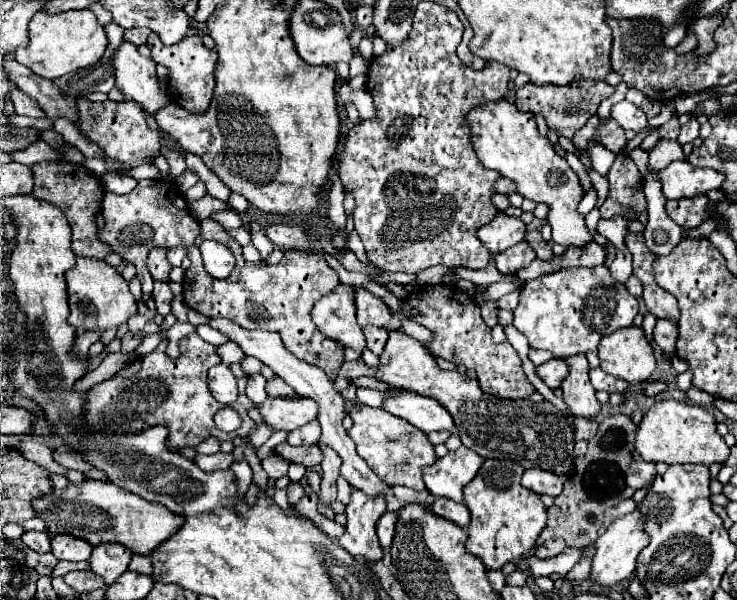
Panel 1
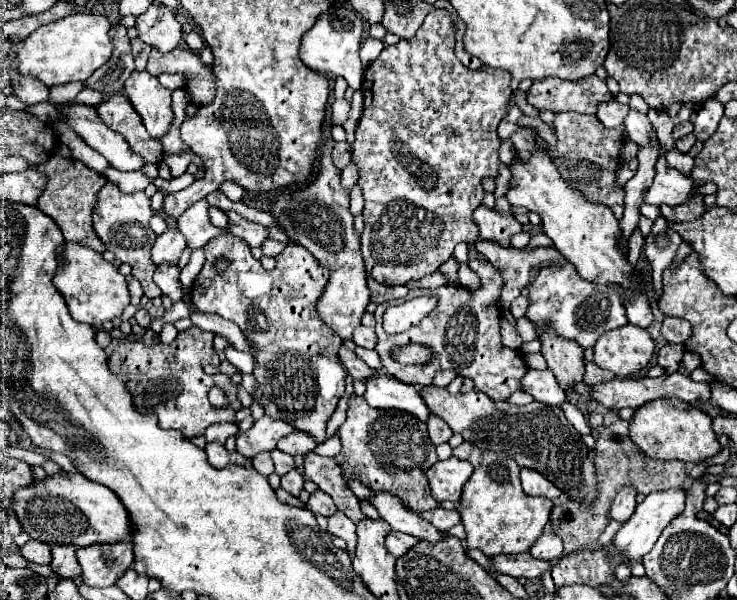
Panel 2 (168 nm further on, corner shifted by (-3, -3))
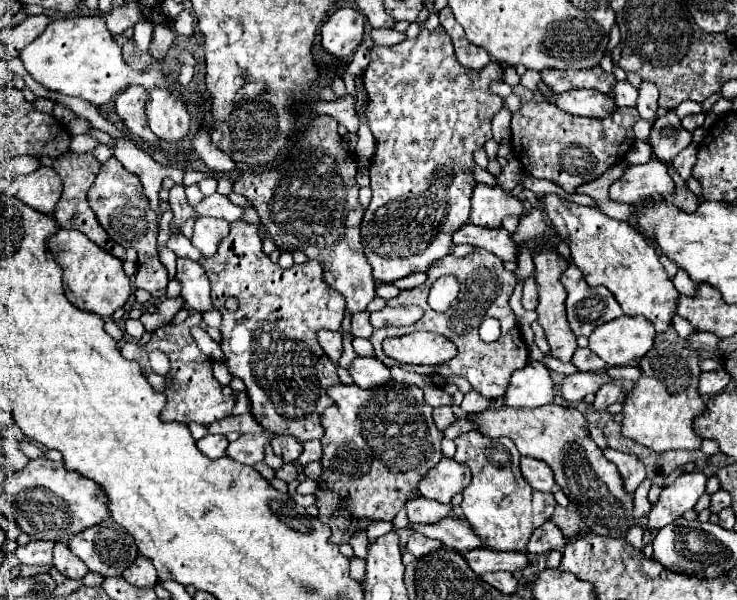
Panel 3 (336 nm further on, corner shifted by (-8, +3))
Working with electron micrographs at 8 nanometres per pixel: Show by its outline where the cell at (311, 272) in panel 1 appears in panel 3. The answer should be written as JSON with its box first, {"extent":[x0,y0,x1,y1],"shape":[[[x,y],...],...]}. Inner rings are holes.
{"extent":[198,222,346,442],"shape":[[[248,222],[230,224],[230,232],[218,244],[216,254],[210,258],[202,256],[198,262],[206,270],[206,276],[212,286],[212,306],[222,314],[220,346],[224,352],[224,362],[230,374],[246,384],[246,394],[250,398],[250,412],[256,418],[256,422],[276,436],[292,434],[300,442],[308,442],[314,438],[320,440],[324,434],[320,424],[320,414],[332,402],[326,396],[326,390],[332,384],[340,384],[340,380],[336,376],[336,366],[330,362],[330,358],[324,354],[324,350],[316,340],[316,330],[320,328],[340,330],[346,308],[346,304],[342,302],[342,294],[338,294],[338,290],[330,288],[322,280],[322,268],[314,260],[302,266],[294,264],[288,270],[274,264],[262,252],[262,240],[258,228]],[[228,298],[238,300],[236,310],[228,310],[224,306]]]}

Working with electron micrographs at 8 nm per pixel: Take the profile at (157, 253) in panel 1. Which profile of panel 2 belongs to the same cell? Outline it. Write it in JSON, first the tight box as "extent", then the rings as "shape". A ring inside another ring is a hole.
{"extent":[151,228,185,264],"shape":[[[167,228],[153,244],[151,248],[151,260],[159,264],[177,264],[181,258],[181,252],[185,250],[185,238],[179,230]]]}

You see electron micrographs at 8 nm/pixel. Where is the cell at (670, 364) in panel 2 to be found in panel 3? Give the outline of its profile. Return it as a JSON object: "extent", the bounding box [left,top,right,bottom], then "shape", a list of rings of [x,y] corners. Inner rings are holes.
{"extent":[622,342,704,452],"shape":[[[662,342],[656,344],[640,362],[642,370],[638,382],[624,398],[622,406],[622,434],[654,452],[666,450],[696,450],[702,444],[692,430],[694,416],[704,410],[704,400],[698,394],[698,352],[688,344]]]}

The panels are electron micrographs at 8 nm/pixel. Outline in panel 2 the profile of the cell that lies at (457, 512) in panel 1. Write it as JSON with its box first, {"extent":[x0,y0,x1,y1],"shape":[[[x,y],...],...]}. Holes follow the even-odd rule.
{"extent":[421,506,461,532],"shape":[[[437,506],[435,510],[427,510],[427,512],[421,512],[423,518],[427,518],[437,530],[441,532],[447,532],[451,530],[453,526],[457,526],[461,522],[461,516],[457,510],[445,510],[441,506]]]}

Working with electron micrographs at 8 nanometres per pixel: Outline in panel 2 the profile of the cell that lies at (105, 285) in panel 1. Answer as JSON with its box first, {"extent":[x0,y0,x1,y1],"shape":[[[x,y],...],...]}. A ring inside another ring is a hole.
{"extent":[53,242,129,328],"shape":[[[73,242],[65,244],[63,252],[65,252],[65,266],[57,272],[53,284],[63,294],[71,316],[77,322],[85,322],[95,328],[101,328],[101,324],[107,320],[121,318],[125,306],[129,306],[129,290],[127,290],[127,280],[125,276],[119,274],[117,266],[107,262],[95,250]]]}

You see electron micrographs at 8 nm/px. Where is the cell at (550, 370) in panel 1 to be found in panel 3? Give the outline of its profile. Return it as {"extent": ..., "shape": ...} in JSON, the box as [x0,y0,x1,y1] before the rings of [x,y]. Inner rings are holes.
{"extent":[504,360,556,408],"shape":[[[530,360],[522,370],[514,372],[510,386],[504,394],[504,406],[510,408],[538,408],[550,404],[556,396],[556,386],[550,372],[540,364]]]}

